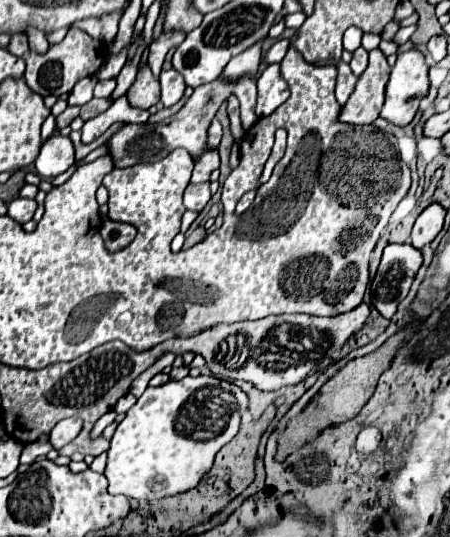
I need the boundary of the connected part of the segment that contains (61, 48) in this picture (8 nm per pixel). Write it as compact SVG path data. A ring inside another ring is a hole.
M70 28L66 38L58 44L52 44L46 54L30 52L30 56L26 58L24 80L30 86L30 90L40 96L62 96L62 94L68 94L78 80L86 76L94 76L104 64L104 60L106 60L106 48L102 42L90 38L86 32L78 28ZM96 52L98 52L98 58L96 58Z

